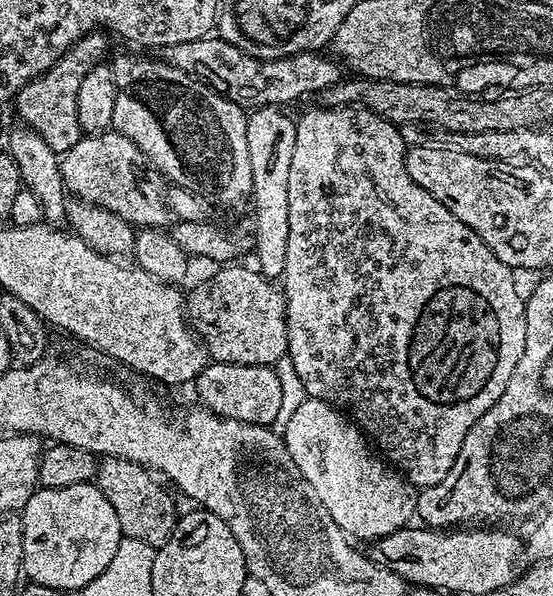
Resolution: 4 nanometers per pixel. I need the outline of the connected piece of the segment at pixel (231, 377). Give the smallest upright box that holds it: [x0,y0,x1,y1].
[195,363,283,425]

